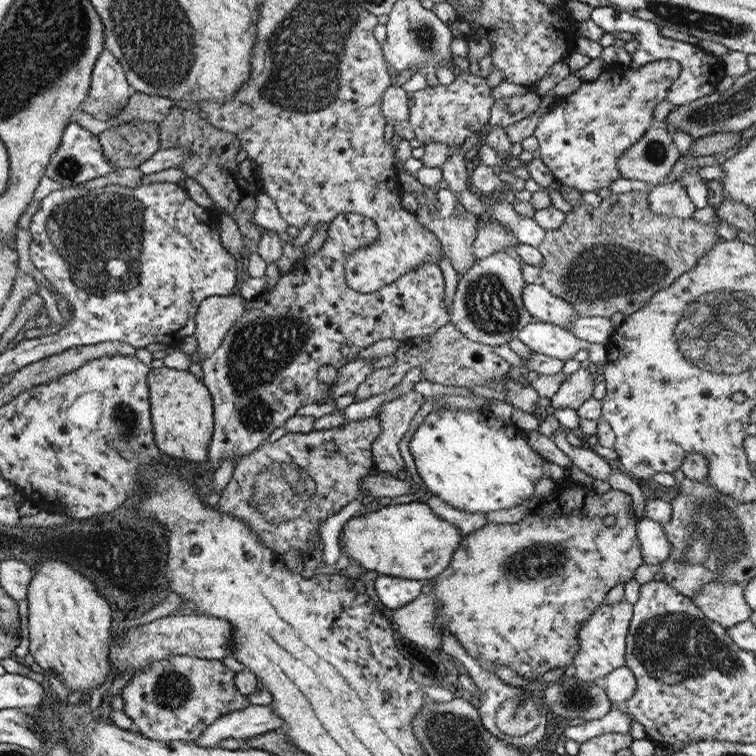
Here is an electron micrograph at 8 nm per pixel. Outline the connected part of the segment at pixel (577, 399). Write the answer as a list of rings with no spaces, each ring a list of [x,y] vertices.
[[[583,364],[576,372],[567,375],[562,381],[559,390],[551,398],[554,408],[577,409],[593,396],[594,376],[588,370],[588,365]]]

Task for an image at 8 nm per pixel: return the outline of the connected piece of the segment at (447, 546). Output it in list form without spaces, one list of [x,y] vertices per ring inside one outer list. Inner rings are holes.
[[[428,504],[389,505],[376,512],[352,517],[342,527],[338,542],[340,552],[354,558],[362,567],[378,575],[403,577],[406,580],[434,579],[452,560],[462,542],[458,527],[434,514]]]

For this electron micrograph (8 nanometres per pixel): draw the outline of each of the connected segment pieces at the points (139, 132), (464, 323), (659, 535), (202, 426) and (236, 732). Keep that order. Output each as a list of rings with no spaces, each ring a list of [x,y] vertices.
[[[130,120],[104,130],[99,141],[106,159],[116,168],[138,168],[160,146],[160,124]]]
[[[498,251],[479,258],[457,281],[450,322],[466,338],[492,347],[507,345],[510,340],[518,337],[520,329],[532,322],[532,316],[522,300],[526,282],[520,263],[514,259],[513,253]]]
[[[641,519],[636,525],[640,547],[642,547],[642,559],[644,564],[657,565],[661,564],[670,556],[672,547],[670,541],[664,534],[664,527],[654,522],[654,520]]]
[[[153,368],[148,374],[151,423],[159,452],[188,462],[208,460],[208,450],[213,436],[213,398],[202,380],[190,370]]]
[[[270,705],[248,706],[242,711],[232,712],[214,720],[206,730],[195,740],[198,746],[216,747],[225,738],[249,739],[278,727],[283,727],[284,721],[277,717]]]

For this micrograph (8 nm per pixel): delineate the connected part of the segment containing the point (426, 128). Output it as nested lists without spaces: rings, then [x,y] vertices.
[[[461,72],[449,86],[438,85],[424,88],[414,94],[414,106],[409,109],[406,134],[415,136],[423,146],[434,141],[451,148],[462,145],[472,132],[479,132],[490,120],[490,110],[495,99],[490,95],[493,88],[488,86],[487,77],[471,72]]]

